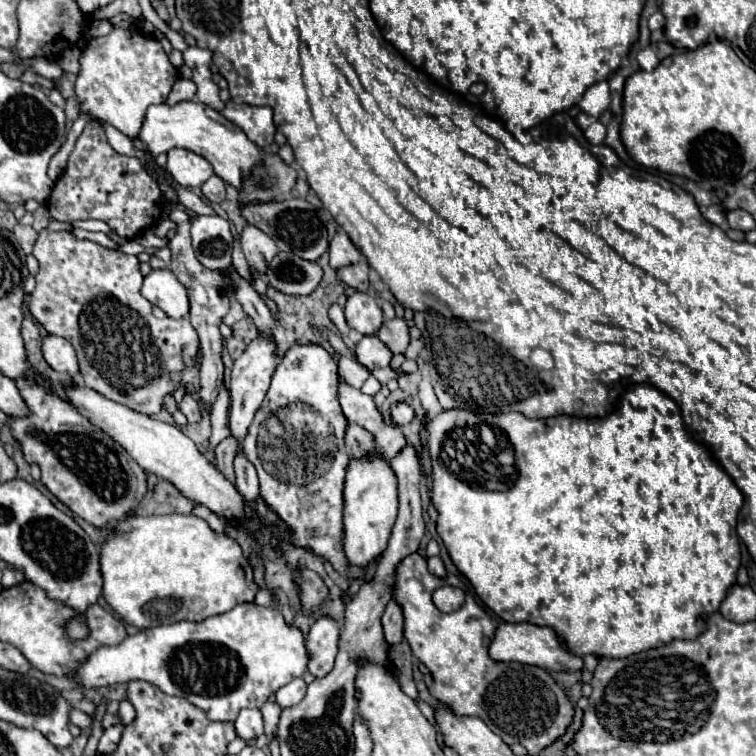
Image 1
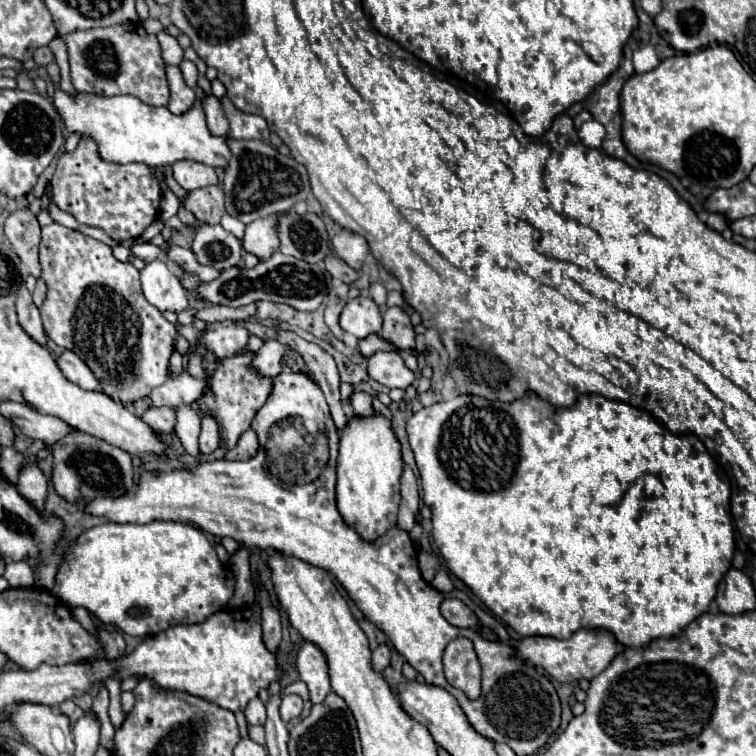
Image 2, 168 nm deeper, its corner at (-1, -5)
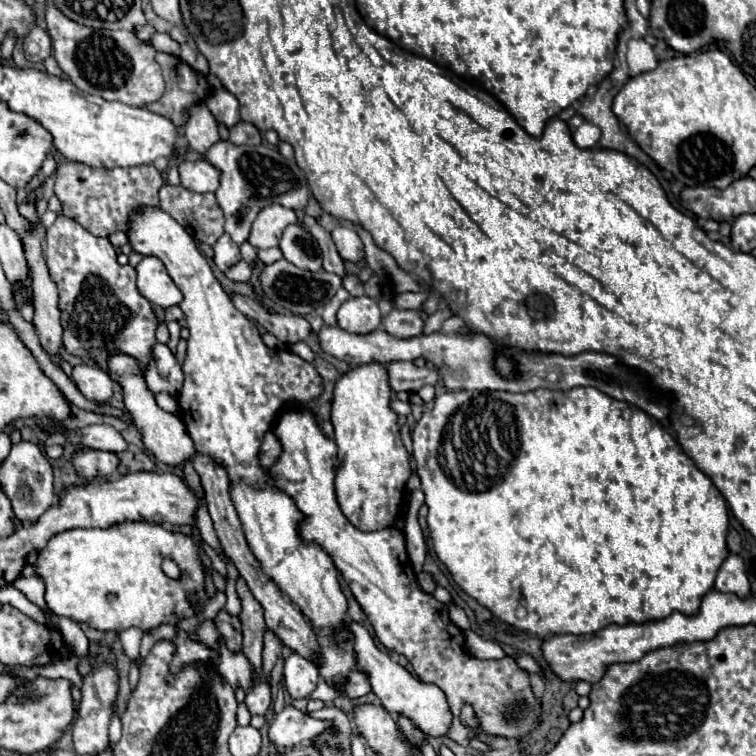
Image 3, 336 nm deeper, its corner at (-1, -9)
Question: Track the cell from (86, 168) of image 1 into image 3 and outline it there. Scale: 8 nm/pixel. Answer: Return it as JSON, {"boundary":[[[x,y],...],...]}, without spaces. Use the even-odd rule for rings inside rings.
{"boundary":[[[65,162],[55,172],[55,194],[63,204],[63,214],[77,224],[81,224],[85,230],[89,230],[95,236],[109,238],[113,232],[129,232],[131,216],[139,212],[145,206],[159,206],[159,188],[165,184],[161,172],[155,166],[143,166],[143,168],[91,168],[87,164],[79,162]]]}

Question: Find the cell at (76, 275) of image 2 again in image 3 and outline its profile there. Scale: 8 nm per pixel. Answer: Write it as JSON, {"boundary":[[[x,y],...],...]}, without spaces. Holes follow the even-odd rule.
{"boundary":[[[59,216],[51,228],[47,228],[47,246],[45,246],[45,258],[51,272],[53,282],[59,288],[59,310],[61,310],[61,326],[63,326],[63,348],[81,358],[81,360],[93,360],[103,372],[109,372],[107,368],[107,356],[111,354],[127,354],[135,358],[141,374],[147,372],[153,356],[153,346],[157,344],[155,330],[159,326],[159,320],[151,308],[151,304],[137,292],[135,286],[135,268],[133,266],[121,266],[117,264],[117,252],[113,244],[107,238],[93,236],[83,226],[79,226],[75,220],[67,216]]]}

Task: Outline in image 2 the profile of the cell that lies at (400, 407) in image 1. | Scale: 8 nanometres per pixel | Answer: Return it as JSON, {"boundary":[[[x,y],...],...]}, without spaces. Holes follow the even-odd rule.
{"boundary":[[[525,392],[523,398],[513,402],[461,394],[415,412],[407,422],[407,436],[423,482],[423,502],[431,508],[433,540],[447,568],[519,636],[551,636],[567,640],[581,628],[605,628],[613,632],[623,646],[641,648],[655,638],[681,634],[691,620],[707,612],[715,598],[715,584],[719,584],[723,572],[731,568],[735,540],[729,510],[731,484],[725,472],[715,464],[699,438],[671,434],[643,408],[609,400],[601,394],[583,394],[571,408],[553,406],[535,392]],[[491,428],[495,428],[495,434],[489,434]]]}

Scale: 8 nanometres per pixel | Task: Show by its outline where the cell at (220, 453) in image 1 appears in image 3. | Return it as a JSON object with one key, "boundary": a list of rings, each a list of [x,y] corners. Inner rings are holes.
{"boundary":[[[267,432],[267,434],[263,436],[261,448],[259,448],[259,464],[261,464],[263,468],[269,468],[269,466],[279,458],[279,452],[281,452],[279,440],[275,438],[273,432]]]}

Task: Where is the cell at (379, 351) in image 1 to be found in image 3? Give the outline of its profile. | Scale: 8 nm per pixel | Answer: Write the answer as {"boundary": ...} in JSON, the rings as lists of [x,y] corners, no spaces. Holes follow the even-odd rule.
{"boundary":[[[391,362],[385,368],[389,386],[395,392],[417,392],[421,386],[435,384],[439,378],[433,368],[417,368],[413,362]]]}

